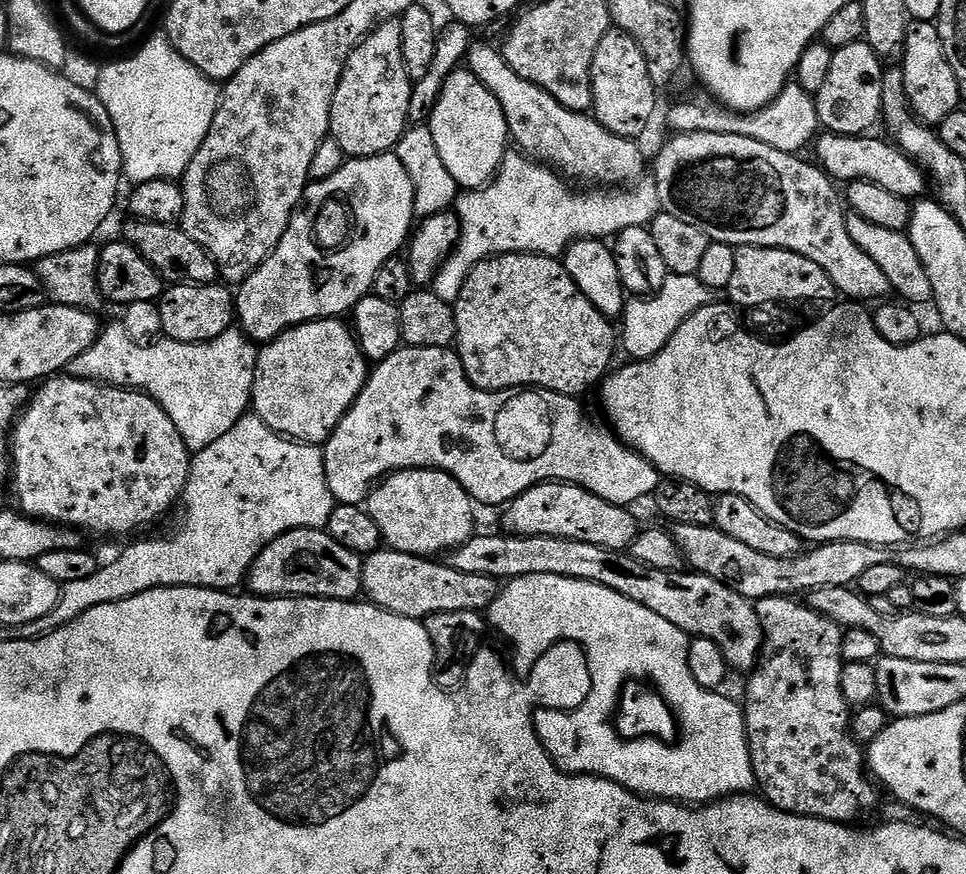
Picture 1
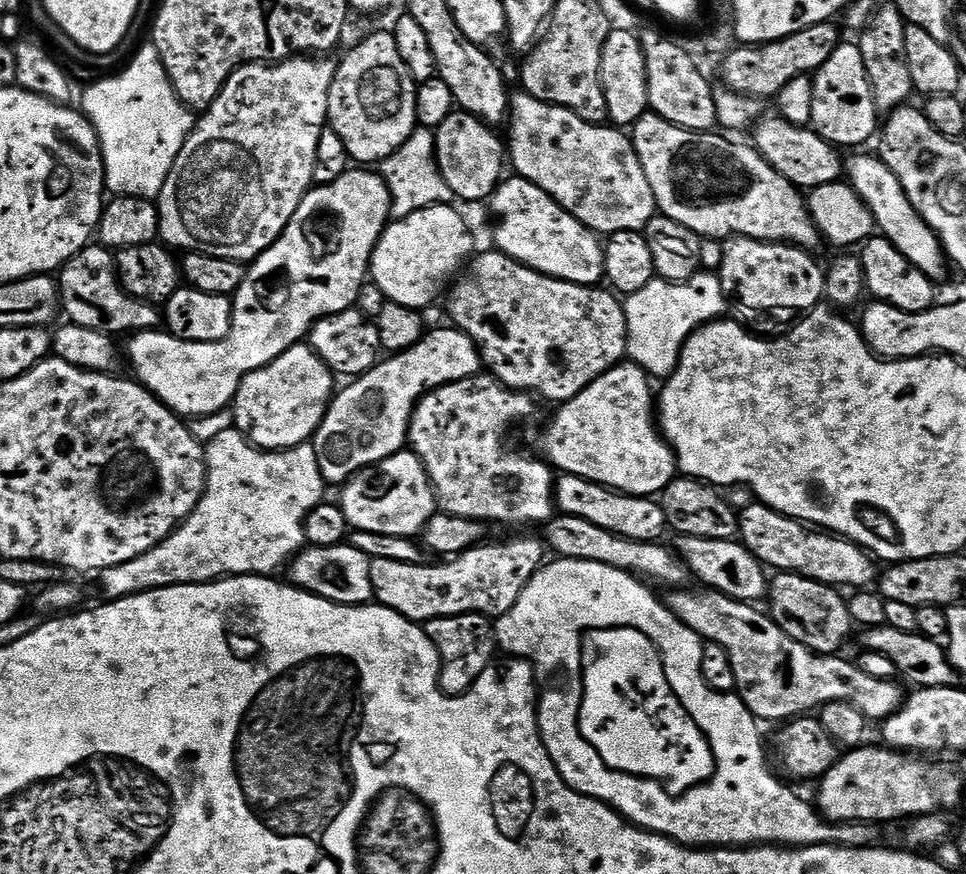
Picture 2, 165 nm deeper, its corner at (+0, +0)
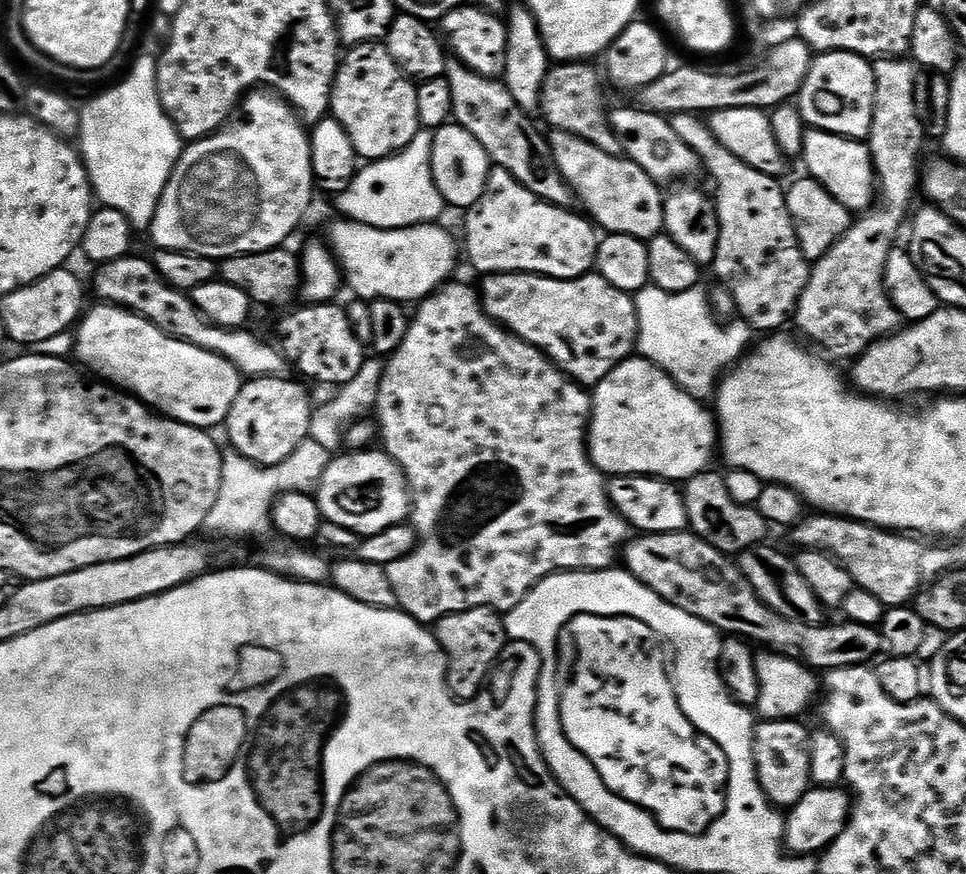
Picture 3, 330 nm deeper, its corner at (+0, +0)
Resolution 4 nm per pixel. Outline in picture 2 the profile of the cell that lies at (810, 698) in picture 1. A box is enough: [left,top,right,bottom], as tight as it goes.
[770,572,854,656]

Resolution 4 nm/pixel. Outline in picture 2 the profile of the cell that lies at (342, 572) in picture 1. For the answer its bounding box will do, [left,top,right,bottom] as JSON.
[287,542,373,604]

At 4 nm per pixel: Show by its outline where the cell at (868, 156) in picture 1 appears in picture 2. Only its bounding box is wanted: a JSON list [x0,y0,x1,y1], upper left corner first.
[754,114,846,190]

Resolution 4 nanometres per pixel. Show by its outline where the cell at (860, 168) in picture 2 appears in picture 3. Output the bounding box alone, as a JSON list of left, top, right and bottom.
[802,131,876,214]

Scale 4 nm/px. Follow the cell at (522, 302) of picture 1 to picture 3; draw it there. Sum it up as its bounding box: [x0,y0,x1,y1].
[478,272,638,386]

